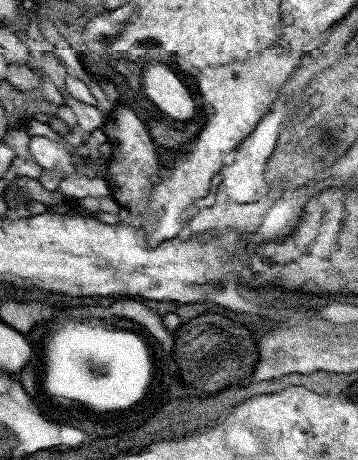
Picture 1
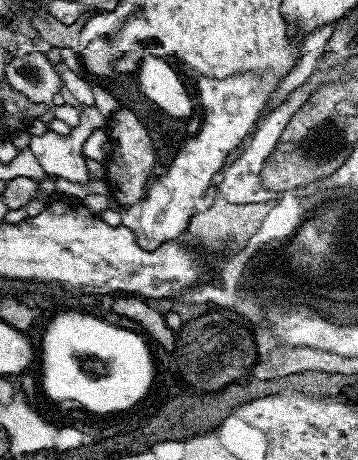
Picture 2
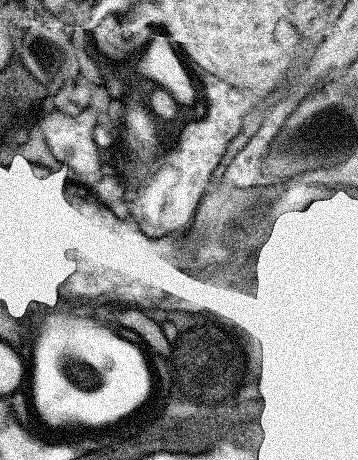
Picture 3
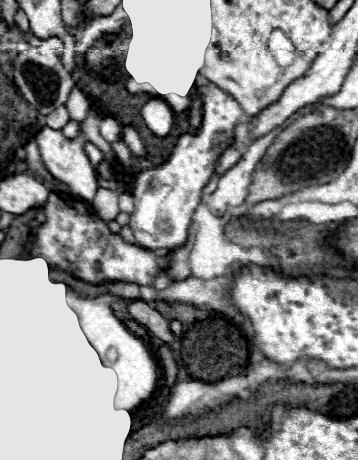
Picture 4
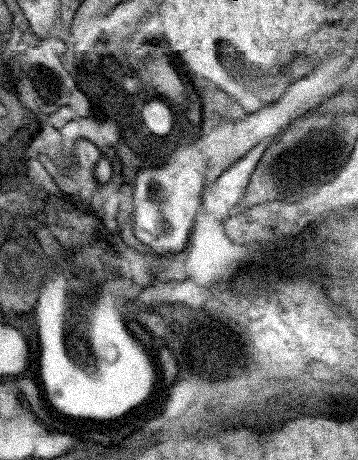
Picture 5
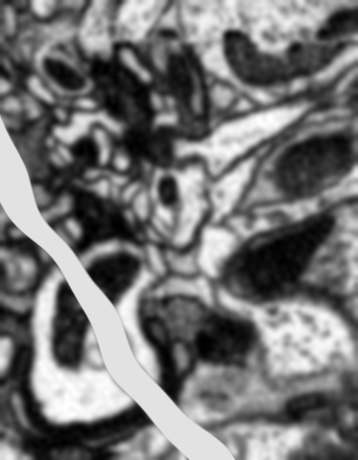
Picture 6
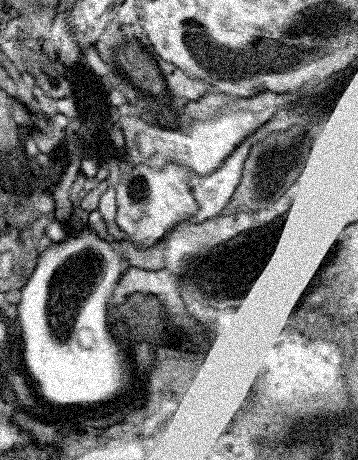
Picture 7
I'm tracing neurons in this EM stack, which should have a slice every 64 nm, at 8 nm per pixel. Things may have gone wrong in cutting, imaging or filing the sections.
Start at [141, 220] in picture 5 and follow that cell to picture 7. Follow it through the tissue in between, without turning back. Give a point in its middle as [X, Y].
[151, 201]

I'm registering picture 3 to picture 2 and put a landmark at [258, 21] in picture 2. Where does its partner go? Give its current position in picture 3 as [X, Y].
[261, 15]

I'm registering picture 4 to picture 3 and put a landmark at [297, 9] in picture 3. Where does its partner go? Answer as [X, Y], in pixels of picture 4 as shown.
[291, 22]

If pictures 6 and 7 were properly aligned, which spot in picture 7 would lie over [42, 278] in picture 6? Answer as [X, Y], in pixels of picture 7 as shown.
[34, 270]

